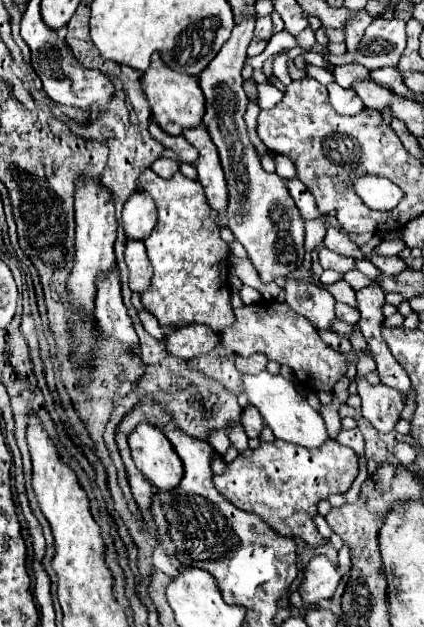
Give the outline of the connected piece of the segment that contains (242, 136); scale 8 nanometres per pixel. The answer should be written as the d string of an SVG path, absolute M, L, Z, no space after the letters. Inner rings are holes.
M243 16L241 22L235 22L235 26L231 30L231 38L223 44L223 48L211 60L207 70L203 70L203 74L199 74L199 86L201 86L201 90L205 94L205 100L207 100L203 126L207 128L213 144L219 150L225 180L227 180L227 186L229 186L229 208L227 208L229 230L233 232L233 236L247 250L249 260L257 268L261 282L269 284L275 278L285 278L287 272L289 272L289 266L299 266L303 262L303 234L305 234L305 230L303 230L303 220L299 216L299 210L297 210L291 194L287 192L283 180L277 174L267 174L261 168L259 156L257 156L255 148L251 146L251 142L247 138L247 128L245 128L245 122L243 122L243 112L247 108L247 96L245 96L243 86L241 86L243 84L241 70L243 70L243 62L245 62L245 50L247 50L251 38L253 38L253 28L255 28L255 16Z

